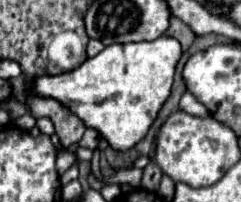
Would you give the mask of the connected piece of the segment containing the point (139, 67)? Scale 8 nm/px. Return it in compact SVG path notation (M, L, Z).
M158 37L156 41L142 41L142 43L116 43L110 47L104 47L96 57L86 59L80 67L60 73L60 75L38 75L32 79L30 93L38 97L52 97L60 101L66 109L70 109L74 115L78 115L86 127L96 129L102 139L108 141L108 145L114 151L128 151L138 141L142 141L152 127L154 119L158 117L158 111L162 109L164 101L170 95L170 87L174 81L174 69L182 57L180 43L174 37Z

